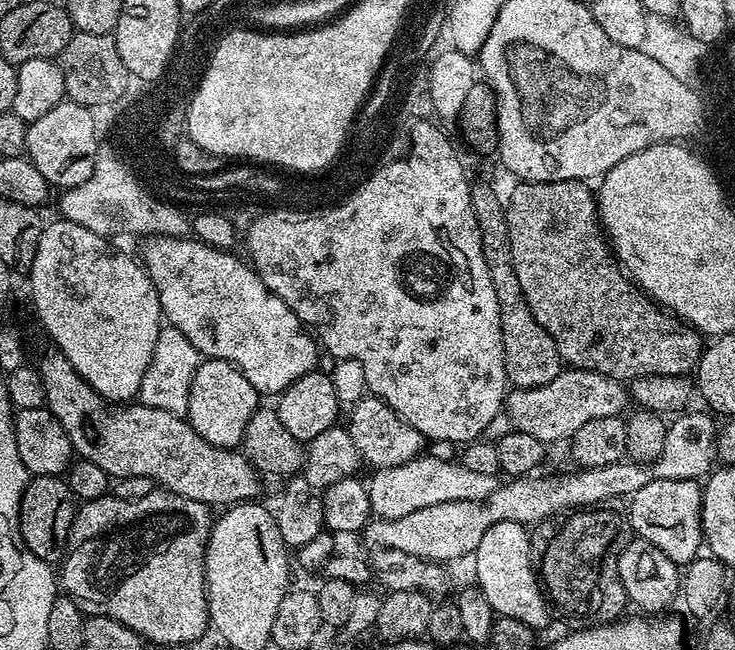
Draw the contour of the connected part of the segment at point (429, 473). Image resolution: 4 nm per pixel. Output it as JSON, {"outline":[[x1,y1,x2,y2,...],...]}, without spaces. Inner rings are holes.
{"outline":[[422,454,406,463,396,466,377,468,368,478,367,490,371,510,376,518,396,519,418,509,446,503,448,501,482,501,498,490,502,480,497,473,470,470,461,461,452,462,438,456]]}

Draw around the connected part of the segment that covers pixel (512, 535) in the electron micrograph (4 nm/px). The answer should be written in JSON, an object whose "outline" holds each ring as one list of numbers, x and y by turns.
{"outline":[[498,522,490,526,483,535,475,553,475,583,486,594,486,602,490,602,496,616,518,618,518,622,526,622,534,630,541,630,548,624,550,604,542,591,538,573,534,567,532,541,527,527,518,522]]}

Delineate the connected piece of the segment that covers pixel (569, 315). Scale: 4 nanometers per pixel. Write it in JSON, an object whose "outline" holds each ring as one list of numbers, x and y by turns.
{"outline":[[548,180,545,184,535,182,517,183,517,188,506,196,506,211,510,226,510,258,514,266,514,274,518,274,518,286,522,286,522,294,526,294,526,302,530,306,530,314,538,318,538,322,554,338,558,346,558,354,565,365,573,368,586,368,589,372,597,372,609,376,612,380,631,382,640,380,643,376,688,376,696,368,702,351,701,333,691,324,685,324,678,316,660,307,650,296,644,295,620,267,612,245,600,226,600,213,596,210,596,197,593,189,587,183,579,180]]}

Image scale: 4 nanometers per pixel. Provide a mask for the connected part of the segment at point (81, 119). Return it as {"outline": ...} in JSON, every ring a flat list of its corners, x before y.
{"outline":[[65,102,54,106,42,118,31,121,26,134,26,156,32,165,46,178,53,189,65,190,81,186,95,169,97,143,92,131,92,121,79,104]]}

